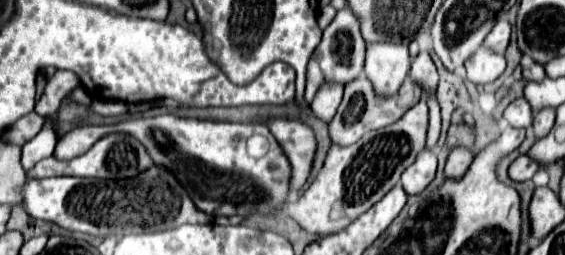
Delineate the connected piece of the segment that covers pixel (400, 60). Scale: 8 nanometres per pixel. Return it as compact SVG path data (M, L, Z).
M368 45L366 77L378 97L394 97L410 71L410 55L406 45Z

